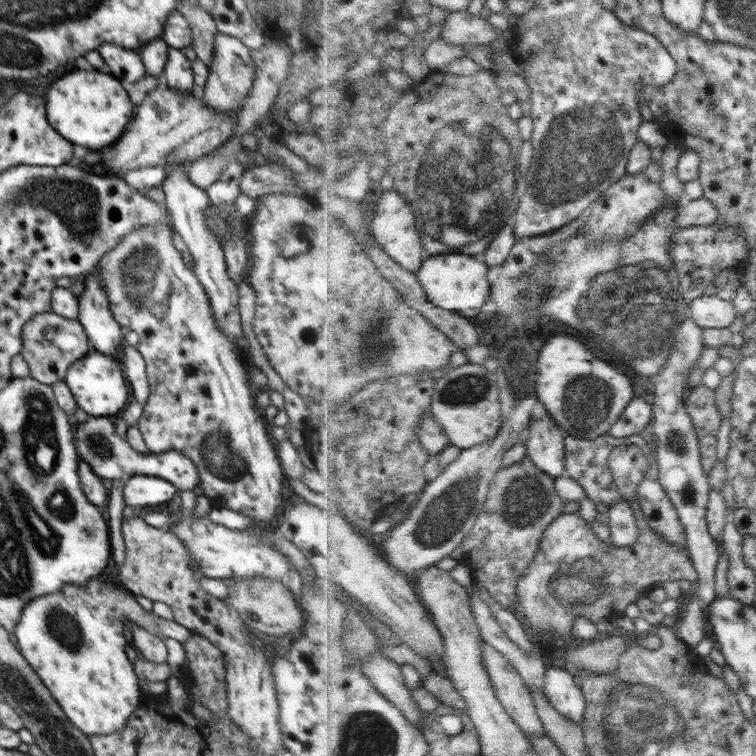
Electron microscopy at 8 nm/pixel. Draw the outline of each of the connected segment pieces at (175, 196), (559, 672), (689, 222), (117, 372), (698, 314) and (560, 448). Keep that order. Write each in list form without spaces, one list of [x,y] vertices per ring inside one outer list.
[[[173,162],[173,164],[167,164],[165,167],[167,177],[161,184],[161,188],[163,194],[166,195],[168,220],[170,220],[174,232],[182,237],[190,256],[194,259],[194,275],[206,291],[215,321],[218,322],[218,329],[236,344],[238,338],[243,336],[238,308],[239,288],[227,274],[223,245],[218,241],[218,236],[214,236],[208,231],[206,223],[204,223],[204,212],[210,206],[210,198],[204,189],[200,189],[190,182],[184,166],[184,162]]]
[[[548,662],[546,691],[554,707],[566,718],[583,723],[587,712],[587,700],[583,688],[577,684],[576,675],[566,667]]]
[[[687,193],[680,206],[676,206],[680,212],[678,227],[686,228],[690,226],[708,227],[714,225],[720,217],[720,210],[716,208],[714,202],[705,196],[701,200],[692,200]]]
[[[91,350],[69,367],[64,382],[70,387],[77,405],[89,416],[117,415],[128,404],[128,384],[120,359]]]
[[[717,295],[702,296],[691,303],[696,322],[702,328],[726,328],[732,326],[739,316],[736,303],[718,298]]]
[[[541,411],[538,412],[536,418],[531,422],[529,440],[526,442],[529,448],[529,456],[533,458],[533,461],[537,463],[542,470],[545,470],[548,474],[552,474],[554,478],[558,478],[564,474],[567,474],[567,433],[564,428],[555,420],[551,414],[546,412],[546,416],[550,417],[546,420],[543,418]]]

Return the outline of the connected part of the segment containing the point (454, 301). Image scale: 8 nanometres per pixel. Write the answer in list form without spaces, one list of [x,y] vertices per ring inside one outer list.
[[[442,253],[432,256],[425,260],[418,277],[434,304],[448,310],[457,310],[473,320],[483,316],[482,308],[486,306],[488,296],[493,290],[490,268],[486,260],[465,253]]]

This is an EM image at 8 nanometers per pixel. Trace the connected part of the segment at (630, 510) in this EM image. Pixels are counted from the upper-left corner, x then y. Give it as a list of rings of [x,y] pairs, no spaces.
[[[628,500],[612,505],[608,515],[611,519],[608,526],[612,529],[616,545],[633,546],[639,541],[641,530],[637,512]]]

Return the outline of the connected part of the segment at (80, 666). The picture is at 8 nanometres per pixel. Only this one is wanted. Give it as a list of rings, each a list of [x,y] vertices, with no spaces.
[[[98,576],[84,586],[66,584],[58,592],[31,600],[24,608],[12,634],[14,643],[22,656],[38,675],[40,681],[52,694],[66,719],[88,737],[91,735],[112,735],[128,725],[130,717],[136,713],[143,695],[138,692],[139,681],[131,659],[127,657],[128,643],[122,630],[122,620],[131,620],[136,625],[161,636],[174,638],[182,643],[194,632],[184,628],[174,619],[166,620],[142,609],[130,592],[117,578]]]

